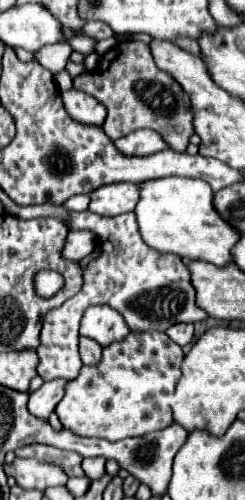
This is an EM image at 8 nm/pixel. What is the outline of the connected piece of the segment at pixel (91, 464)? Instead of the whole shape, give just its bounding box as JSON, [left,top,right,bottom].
[82,458,106,480]

